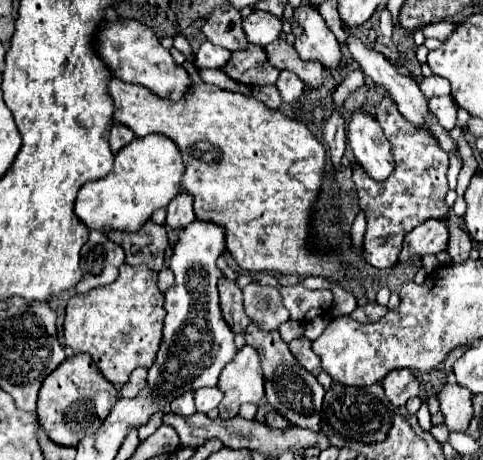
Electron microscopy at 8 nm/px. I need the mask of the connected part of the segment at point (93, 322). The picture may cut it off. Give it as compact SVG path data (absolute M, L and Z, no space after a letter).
M124 264L118 280L114 284L94 288L94 292L86 294L74 294L68 300L66 306L66 318L64 318L64 338L66 346L70 346L74 352L88 352L92 360L96 362L98 370L104 374L106 380L112 384L126 384L130 378L130 372L138 366L150 368L154 364L154 356L158 352L158 344L162 342L162 320L166 316L164 310L164 294L158 288L158 272L146 268L146 266L130 266Z

